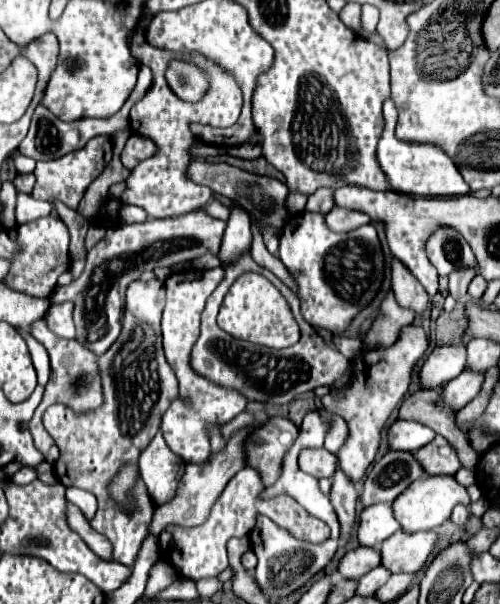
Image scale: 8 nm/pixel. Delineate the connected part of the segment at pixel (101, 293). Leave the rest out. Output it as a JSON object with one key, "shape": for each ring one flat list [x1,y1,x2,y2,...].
{"shape":[[201,209,179,215,179,217,167,217,167,219,147,219,143,223,117,223,113,227,107,229,105,237,91,247,89,255,87,255,87,263,85,263,85,271,81,273,81,277,77,277,71,285,65,287,57,287,51,295,53,301,71,301,75,305,73,309,73,321,75,321,75,341,79,341,83,347,91,349,91,353,95,355,103,355,109,345,115,341,115,337,119,337,119,329,121,329,121,315,123,315,123,293,127,289,127,285,135,279,141,277,141,273,147,269,155,269,155,267,173,267,177,263,183,261,193,261,197,257,203,257,207,251,217,255,219,247,221,247,221,237,225,231,227,223,209,217,207,213,203,213]]}

